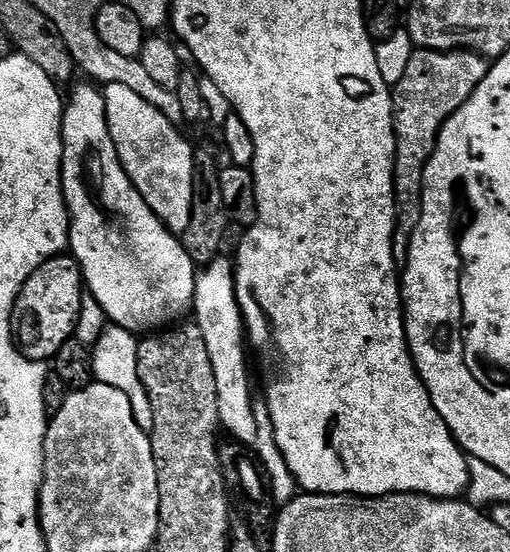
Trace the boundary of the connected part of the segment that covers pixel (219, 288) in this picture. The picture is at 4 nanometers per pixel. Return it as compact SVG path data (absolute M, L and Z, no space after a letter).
M211 264L205 268L198 276L195 282L195 300L194 311L197 311L197 317L194 317L194 323L201 329L205 337L205 345L208 347L209 361L212 363L215 377L217 393L226 393L228 385L236 385L245 380L244 374L244 351L241 347L244 345L244 322L241 317L231 316L231 310L237 308L237 300L233 295L233 268L231 266Z

